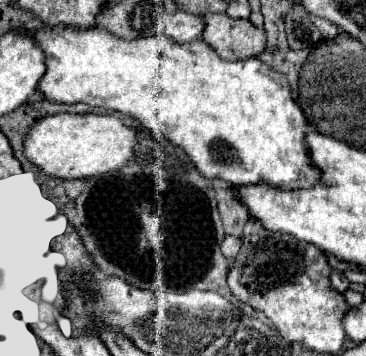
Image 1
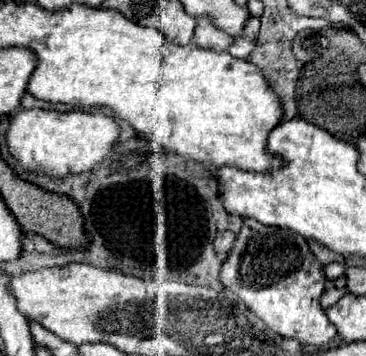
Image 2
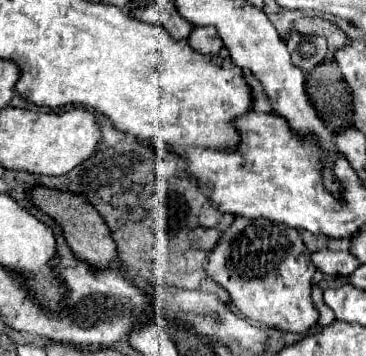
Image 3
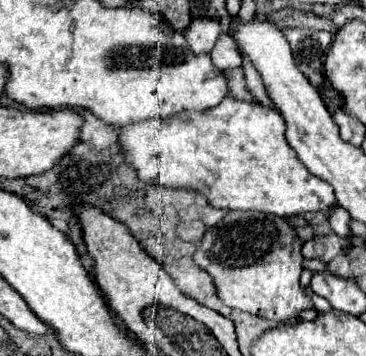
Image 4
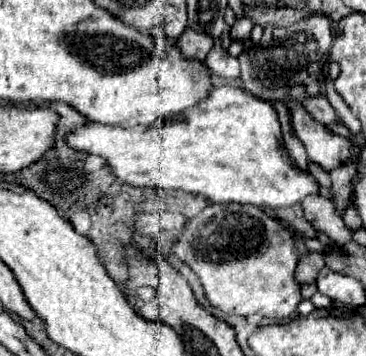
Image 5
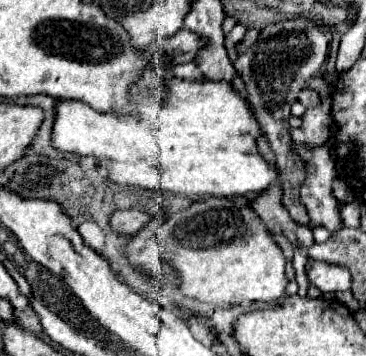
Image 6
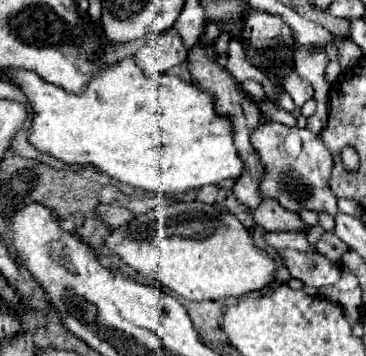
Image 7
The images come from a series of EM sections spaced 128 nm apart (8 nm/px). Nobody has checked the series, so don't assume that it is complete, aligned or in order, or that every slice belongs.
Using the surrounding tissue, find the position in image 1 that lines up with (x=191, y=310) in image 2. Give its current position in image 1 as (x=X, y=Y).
(x=190, y=310)

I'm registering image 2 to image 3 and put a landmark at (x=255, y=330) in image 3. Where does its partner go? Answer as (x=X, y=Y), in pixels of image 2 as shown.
(x=256, y=332)

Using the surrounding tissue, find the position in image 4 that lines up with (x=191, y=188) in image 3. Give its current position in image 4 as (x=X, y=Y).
(x=193, y=189)

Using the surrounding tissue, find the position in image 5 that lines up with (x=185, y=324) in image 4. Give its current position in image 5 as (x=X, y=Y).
(x=189, y=331)

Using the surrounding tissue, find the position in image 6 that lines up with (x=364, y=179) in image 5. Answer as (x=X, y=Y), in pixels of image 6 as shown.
(x=362, y=175)

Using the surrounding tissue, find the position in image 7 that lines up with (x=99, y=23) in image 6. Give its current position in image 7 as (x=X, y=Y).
(x=96, y=25)

